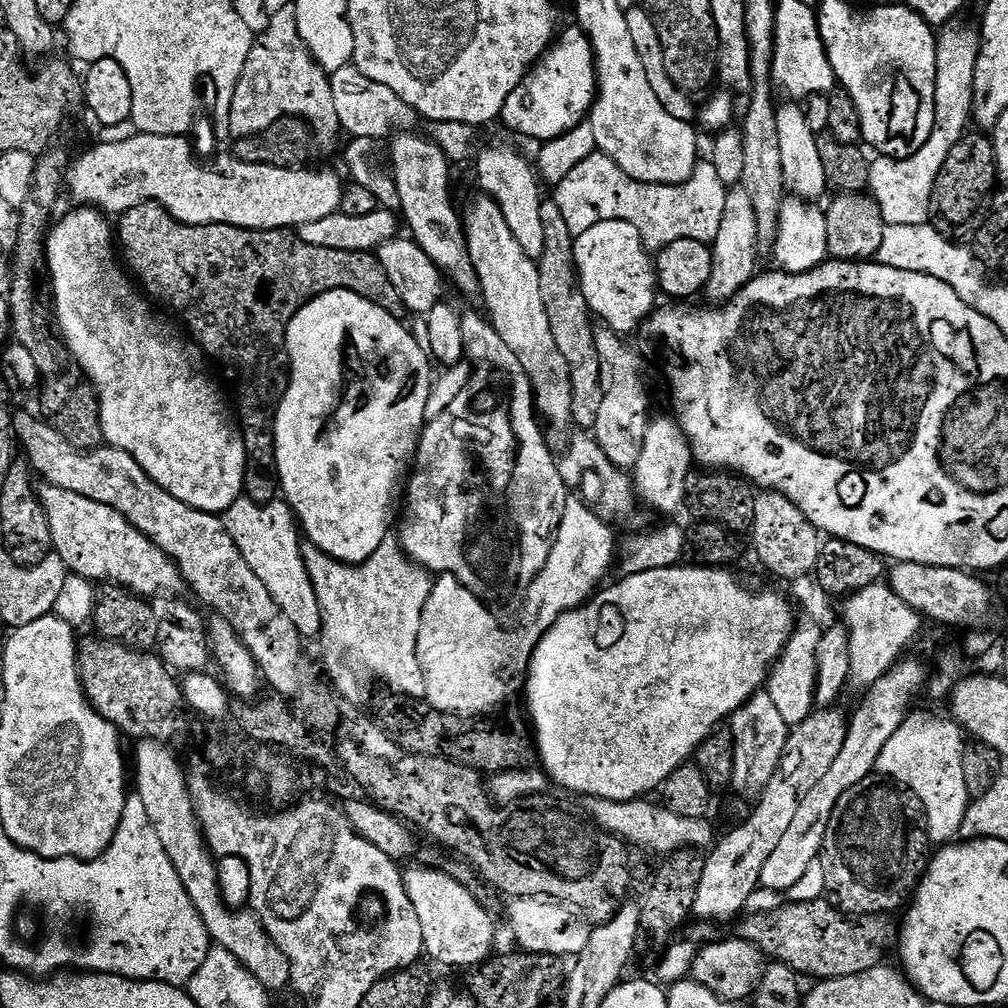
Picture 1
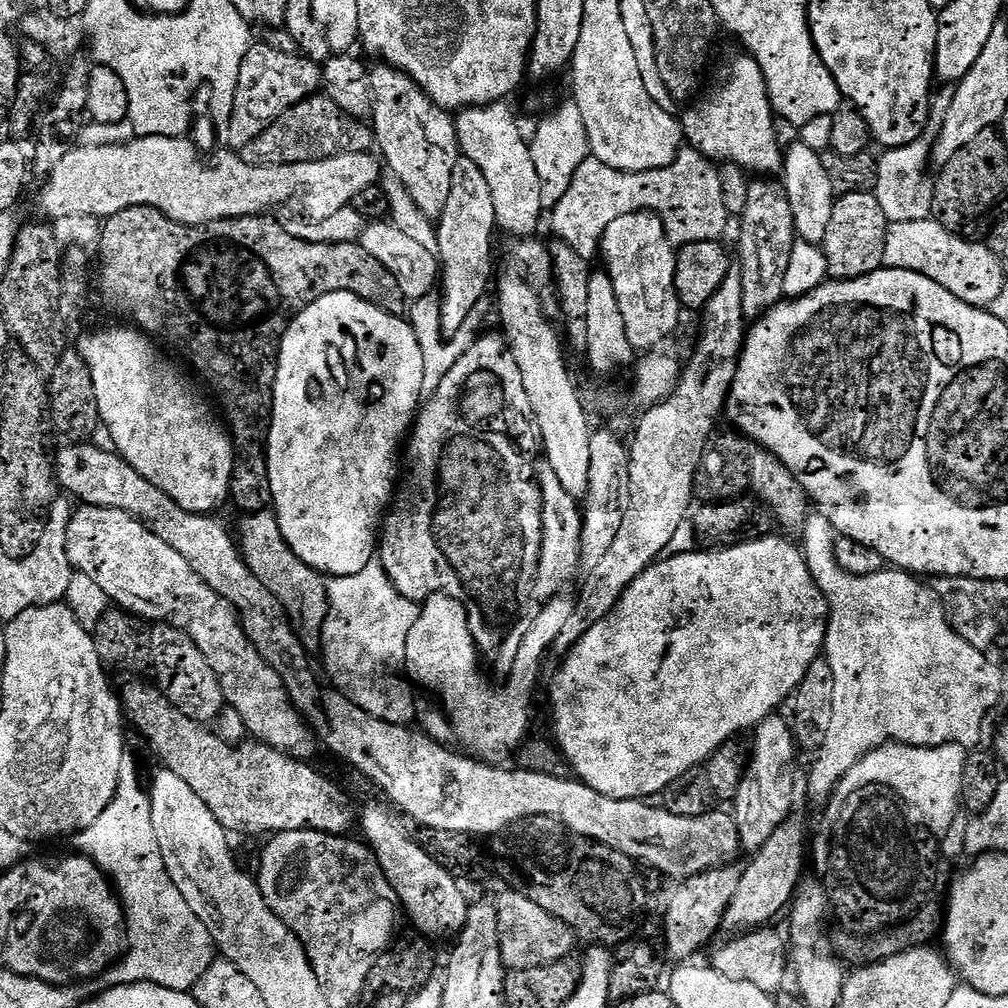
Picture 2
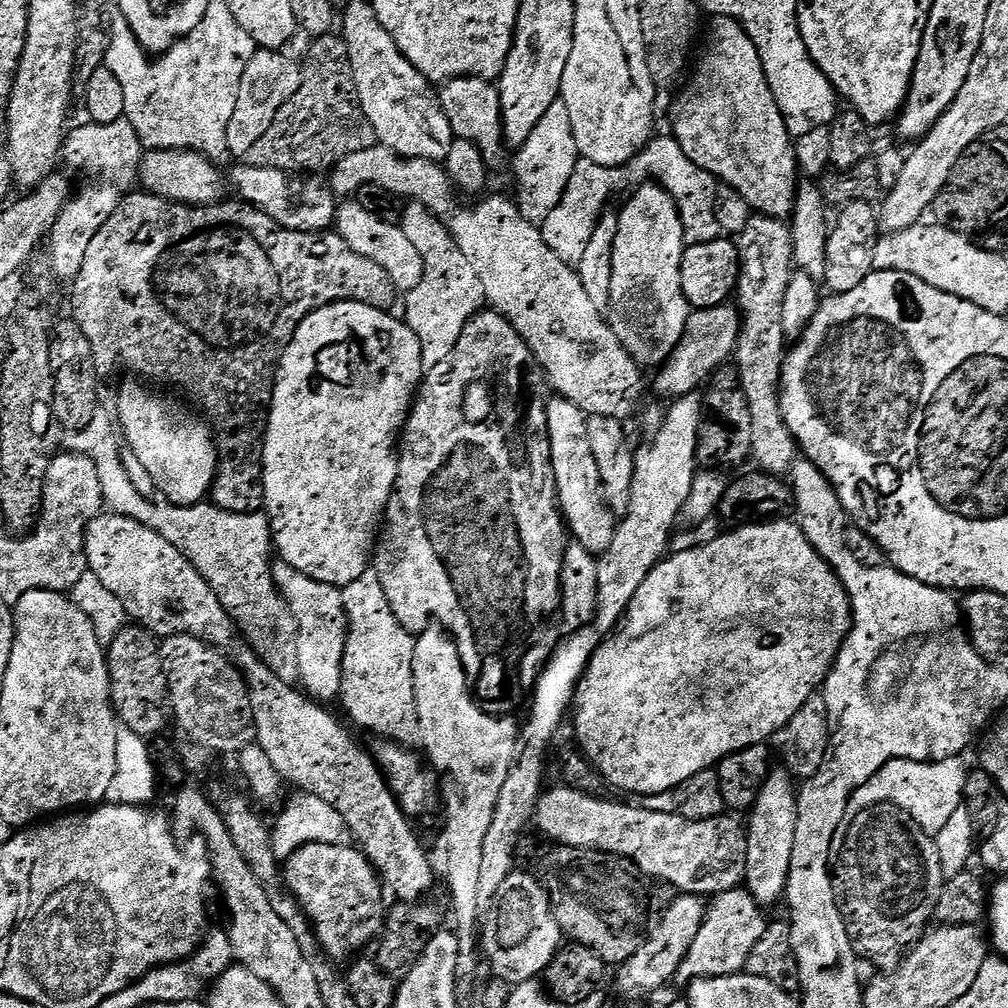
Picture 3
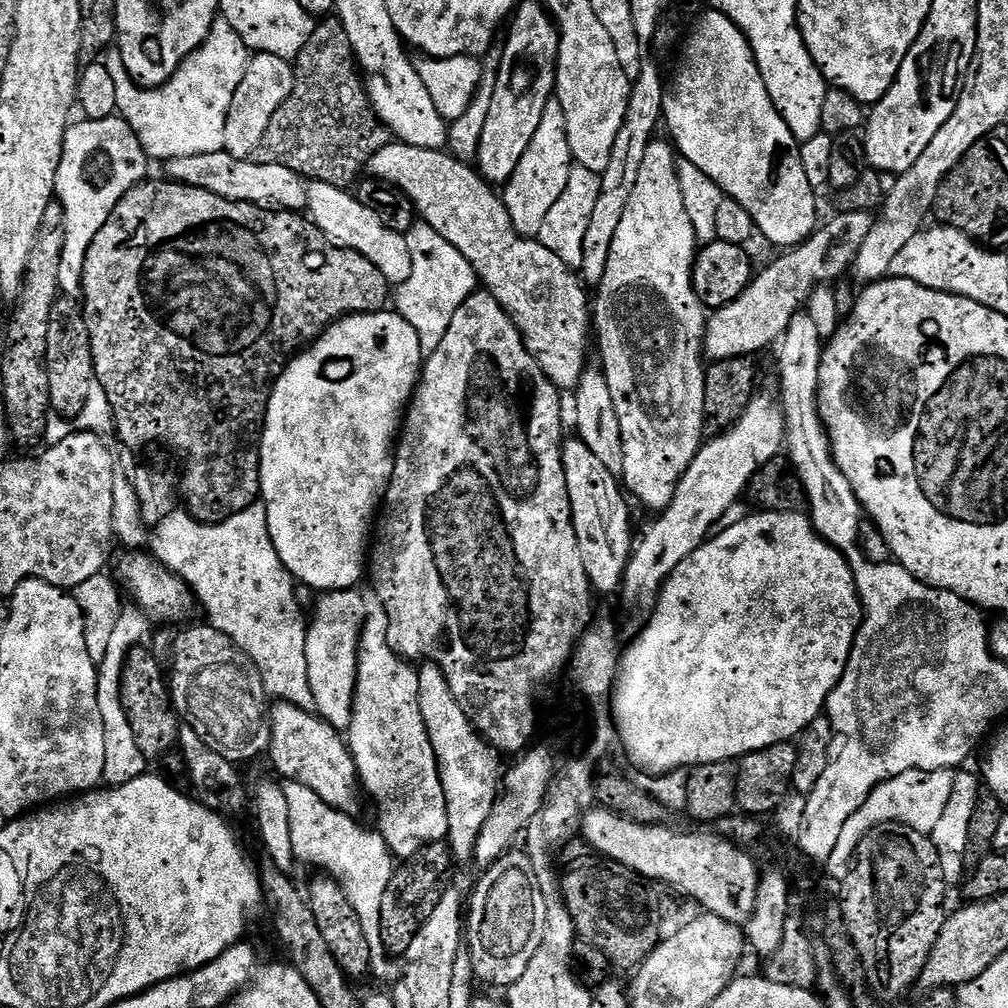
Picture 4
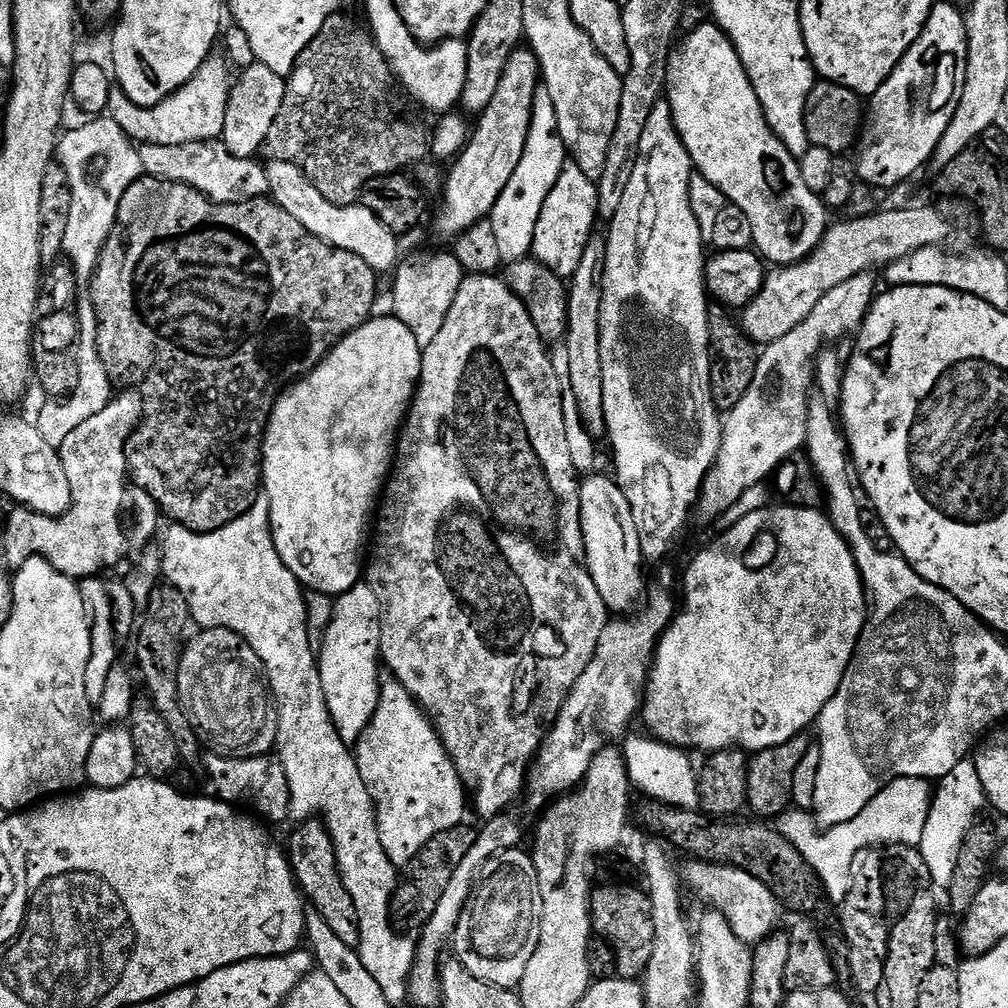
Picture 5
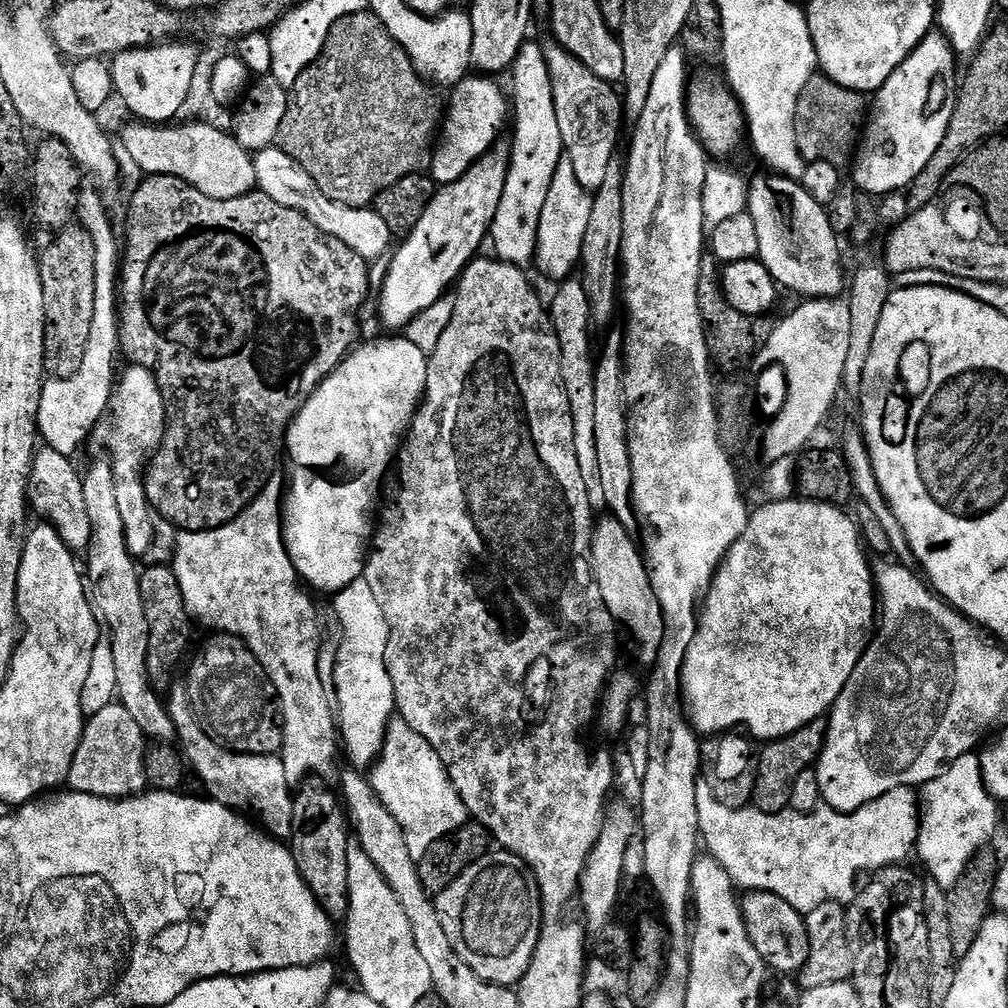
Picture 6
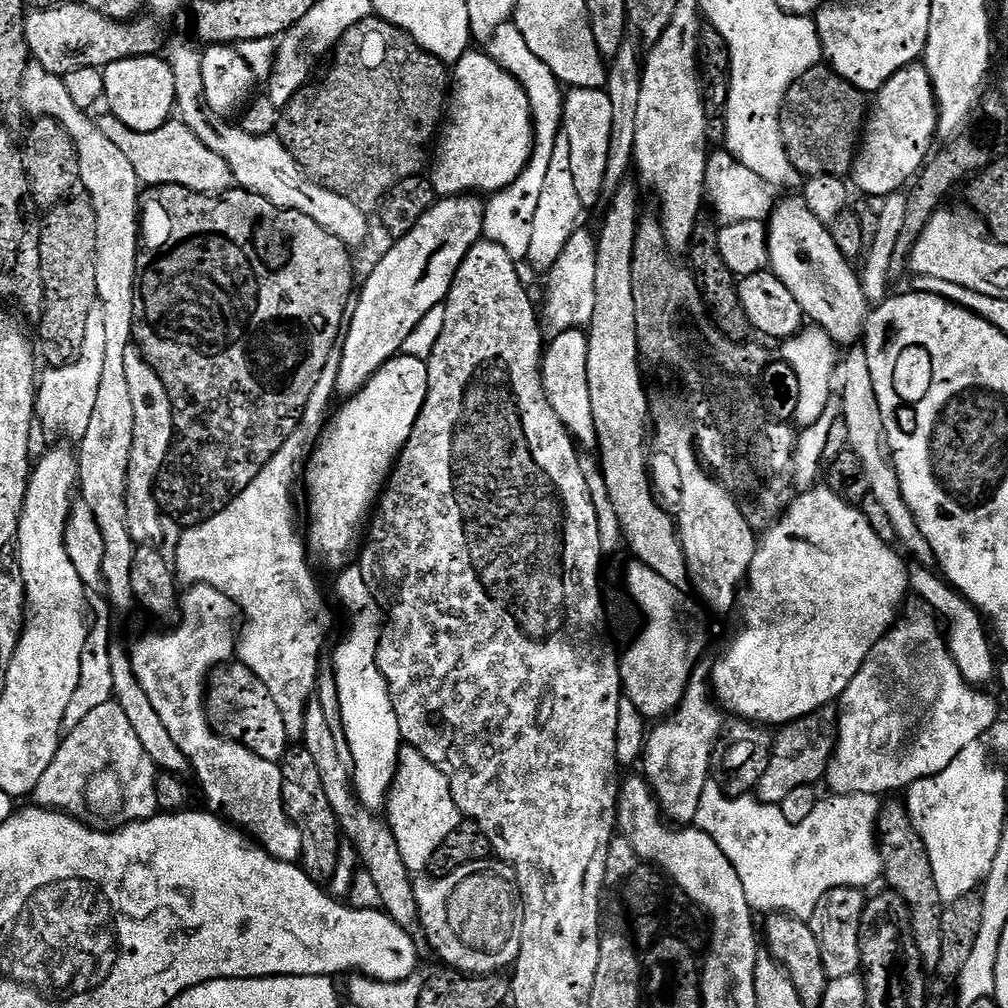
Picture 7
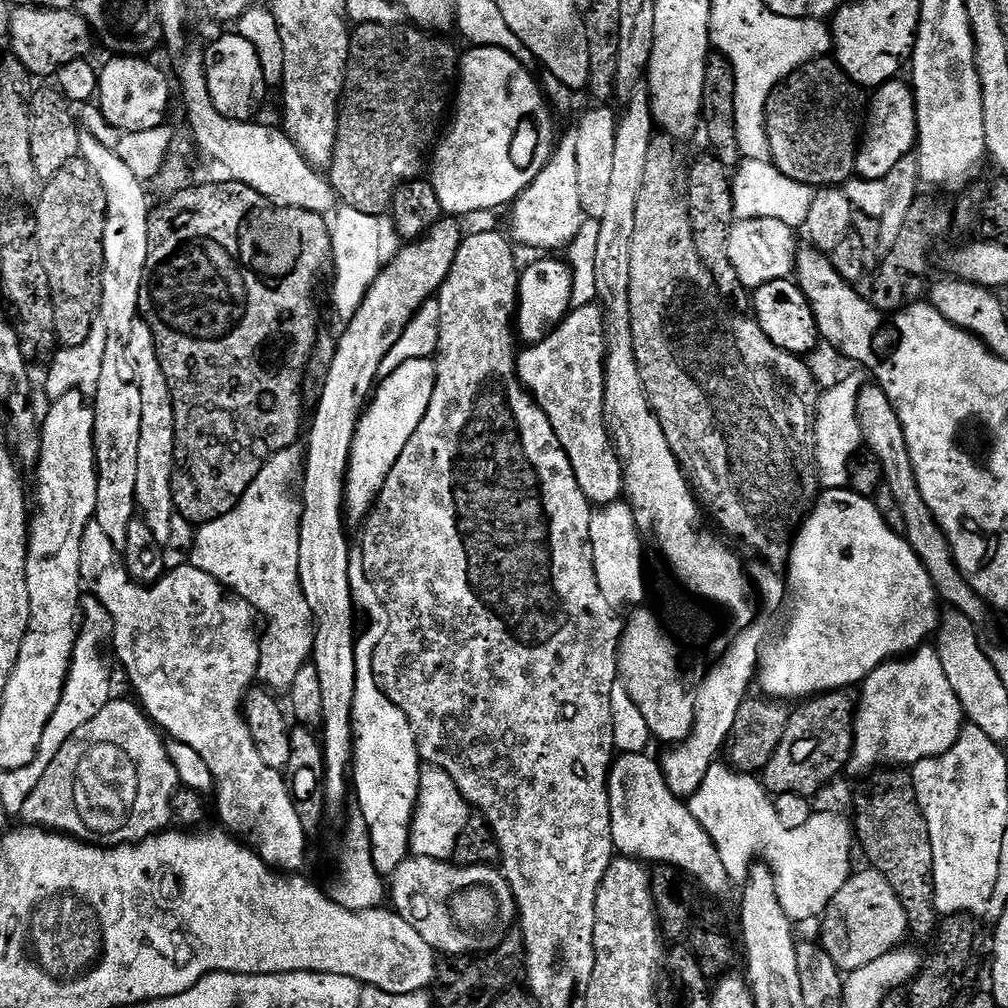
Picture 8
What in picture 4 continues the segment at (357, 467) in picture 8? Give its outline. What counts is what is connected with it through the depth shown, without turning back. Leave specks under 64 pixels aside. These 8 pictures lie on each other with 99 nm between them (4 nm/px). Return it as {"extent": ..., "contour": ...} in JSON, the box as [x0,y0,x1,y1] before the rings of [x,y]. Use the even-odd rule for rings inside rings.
{"extent":[260,310,422,593],"contour":[[[395,310],[364,312],[361,316],[345,316],[330,325],[319,338],[288,361],[288,367],[276,380],[272,397],[268,403],[268,413],[264,419],[264,434],[260,437],[260,495],[269,520],[270,538],[278,558],[286,570],[301,585],[317,588],[317,593],[343,592],[357,587],[356,583],[366,576],[366,561],[370,556],[370,537],[374,532],[374,521],[378,516],[384,494],[392,477],[394,449],[398,443],[398,433],[404,423],[404,417],[416,394],[416,386],[422,375],[422,355],[418,334],[410,323]]]}

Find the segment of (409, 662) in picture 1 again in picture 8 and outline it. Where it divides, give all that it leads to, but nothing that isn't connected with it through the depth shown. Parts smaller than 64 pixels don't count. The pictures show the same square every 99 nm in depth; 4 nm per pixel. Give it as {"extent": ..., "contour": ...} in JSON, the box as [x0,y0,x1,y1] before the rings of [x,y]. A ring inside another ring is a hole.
{"extent":[411,766,470,861],"contour":[[[431,766],[420,770],[420,801],[416,804],[416,815],[412,820],[411,855],[416,858],[451,861],[456,854],[456,843],[466,830],[470,819],[470,805],[458,790],[454,778],[446,770]]]}

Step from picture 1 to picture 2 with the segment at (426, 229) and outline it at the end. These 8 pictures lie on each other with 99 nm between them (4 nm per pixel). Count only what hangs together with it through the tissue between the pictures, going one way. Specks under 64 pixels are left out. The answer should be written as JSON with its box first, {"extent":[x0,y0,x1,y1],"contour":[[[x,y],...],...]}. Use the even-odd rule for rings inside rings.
{"extent":[370,66,462,222],"contour":[[[387,66],[379,67],[372,68],[370,72],[372,97],[370,127],[374,133],[375,147],[378,152],[380,148],[379,155],[387,171],[398,176],[399,181],[410,192],[410,197],[413,198],[418,209],[433,222],[439,221],[442,210],[446,210],[446,198],[450,195],[450,177],[454,171],[454,162],[462,155],[456,137],[455,119],[445,109],[439,108],[404,72]]]}

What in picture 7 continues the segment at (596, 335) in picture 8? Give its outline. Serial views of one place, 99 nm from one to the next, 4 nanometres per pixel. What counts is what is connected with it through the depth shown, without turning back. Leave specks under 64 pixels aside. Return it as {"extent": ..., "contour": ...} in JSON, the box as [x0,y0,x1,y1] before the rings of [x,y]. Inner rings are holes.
{"extent":[540,327,595,445],"contour":[[[579,327],[558,331],[556,337],[547,341],[540,373],[544,379],[544,389],[550,398],[550,406],[558,418],[568,427],[568,433],[577,445],[595,445],[594,410],[590,410],[590,382],[586,382],[586,356],[588,354],[588,333]]]}

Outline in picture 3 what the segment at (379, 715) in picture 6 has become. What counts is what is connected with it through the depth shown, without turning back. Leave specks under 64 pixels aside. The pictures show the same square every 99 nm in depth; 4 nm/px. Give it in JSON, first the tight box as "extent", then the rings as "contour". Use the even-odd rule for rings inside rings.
{"extent":[272,559,348,702],"contour":[[[281,559],[273,563],[272,577],[296,623],[298,680],[304,683],[303,691],[318,702],[335,701],[340,695],[342,658],[348,637],[348,615],[344,612],[343,591],[335,584],[318,582],[294,570],[294,566]]]}

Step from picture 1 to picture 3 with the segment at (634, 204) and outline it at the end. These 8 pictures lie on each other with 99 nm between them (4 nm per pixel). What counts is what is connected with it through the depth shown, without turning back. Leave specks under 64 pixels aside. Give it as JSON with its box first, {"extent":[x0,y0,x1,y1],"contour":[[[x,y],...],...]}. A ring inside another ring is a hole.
{"extent":[542,136,721,266],"contour":[[[659,136],[649,140],[648,145],[633,160],[619,168],[598,166],[583,158],[576,163],[574,174],[570,174],[570,182],[566,186],[566,194],[562,194],[562,202],[558,202],[554,210],[550,210],[542,225],[546,246],[550,246],[550,250],[554,250],[558,258],[562,258],[562,262],[579,266],[582,262],[582,250],[586,250],[586,242],[590,242],[590,234],[594,234],[594,226],[609,207],[608,199],[615,192],[627,193],[649,181],[666,189],[676,201],[676,209],[684,227],[684,238],[688,244],[710,242],[721,235],[716,217],[716,177],[690,162],[675,136]]]}

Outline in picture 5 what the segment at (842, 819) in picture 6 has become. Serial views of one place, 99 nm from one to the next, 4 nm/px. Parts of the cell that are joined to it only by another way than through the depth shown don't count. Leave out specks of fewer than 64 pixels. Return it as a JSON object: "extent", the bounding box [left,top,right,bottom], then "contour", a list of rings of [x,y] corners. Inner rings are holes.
{"extent":[778,778,933,906],"contour":[[[898,778],[887,784],[870,801],[866,810],[850,818],[850,822],[821,830],[807,811],[789,810],[779,817],[778,831],[796,847],[802,858],[806,858],[812,871],[818,874],[823,895],[827,899],[829,896],[836,906],[840,906],[852,891],[852,867],[859,852],[885,844],[905,844],[919,848],[922,830],[926,830],[926,818],[930,814],[933,791],[933,785],[922,778]]]}

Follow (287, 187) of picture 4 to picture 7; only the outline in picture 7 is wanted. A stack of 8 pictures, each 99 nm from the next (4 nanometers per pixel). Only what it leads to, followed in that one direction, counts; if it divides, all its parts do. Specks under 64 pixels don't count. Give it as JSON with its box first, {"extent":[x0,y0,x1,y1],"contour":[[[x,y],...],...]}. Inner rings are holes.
{"extent":[98,114,233,194],"contour":[[[104,114],[98,120],[102,134],[126,154],[130,166],[134,166],[134,174],[138,174],[141,185],[177,184],[195,192],[219,194],[233,187],[232,170],[222,154],[216,154],[182,122],[163,124],[158,130],[135,132],[125,126],[114,115]]]}

